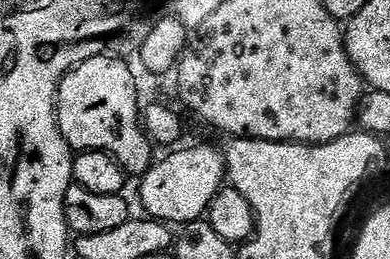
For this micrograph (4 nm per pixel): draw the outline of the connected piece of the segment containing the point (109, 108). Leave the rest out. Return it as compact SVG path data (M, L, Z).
M111 53L94 55L63 76L59 86L59 98L55 101L55 116L59 118L59 128L65 141L76 152L107 151L131 177L141 177L151 168L153 144L151 138L143 132L139 87L135 84L135 75L129 64L114 59Z

